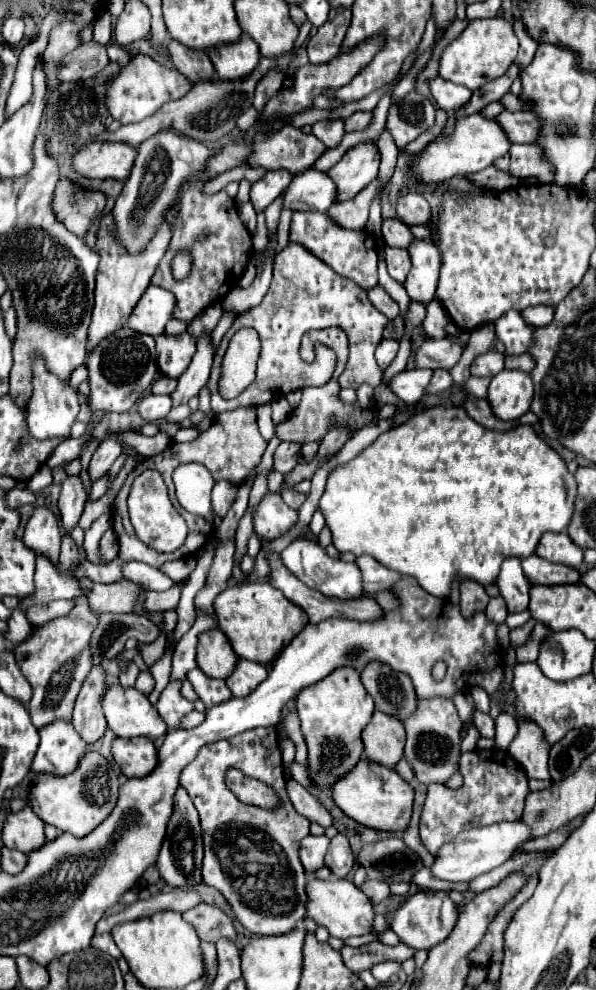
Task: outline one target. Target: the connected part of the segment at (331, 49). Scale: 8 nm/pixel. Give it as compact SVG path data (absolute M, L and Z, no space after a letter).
M336 6L330 10L330 18L326 20L326 24L308 42L308 58L312 64L324 64L338 54L344 42L344 34L348 30L350 18L352 18L350 8Z

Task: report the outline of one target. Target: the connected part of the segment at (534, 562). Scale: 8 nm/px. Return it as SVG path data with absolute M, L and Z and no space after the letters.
M536 554L528 556L528 560L522 562L522 570L530 584L544 584L544 586L554 586L554 584L572 584L580 582L580 572L562 564L552 564Z

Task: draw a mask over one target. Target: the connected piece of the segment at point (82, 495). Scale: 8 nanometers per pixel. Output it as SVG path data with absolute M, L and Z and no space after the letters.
M70 476L62 484L62 492L58 498L58 510L60 510L60 524L64 534L70 534L80 520L80 514L86 504L86 492L78 476Z

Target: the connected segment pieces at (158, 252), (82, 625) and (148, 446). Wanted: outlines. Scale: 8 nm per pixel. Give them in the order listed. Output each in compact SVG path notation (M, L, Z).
M104 216L102 220L102 228L98 232L98 254L100 254L100 266L96 272L96 304L92 310L92 324L88 328L88 342L86 342L86 352L90 354L92 348L96 348L106 336L110 336L112 332L116 332L118 328L124 328L134 306L138 304L140 296L144 294L144 290L150 284L150 278L156 270L156 264L160 262L160 258L164 256L166 248L168 248L168 240L170 240L170 228L168 222L164 222L160 226L160 232L154 236L152 244L148 244L148 248L144 250L144 254L140 256L126 256L124 248L120 248L120 244L114 240L114 224L112 224L112 216Z
M78 598L74 610L64 616L56 618L36 630L16 648L14 656L16 662L24 674L24 678L32 686L32 700L28 704L28 712L32 718L32 724L40 730L56 720L70 722L72 708L76 702L76 696L82 688L82 682L92 670L90 662L90 650L88 642L98 624L98 616L90 612L88 600Z
M128 430L128 436L124 436L124 446L130 444L144 458L149 458L162 452L170 442L171 438L161 432L156 436L147 437L141 434L134 434L132 430Z

